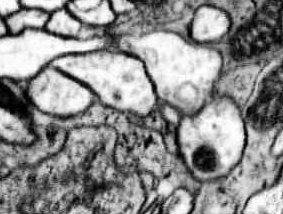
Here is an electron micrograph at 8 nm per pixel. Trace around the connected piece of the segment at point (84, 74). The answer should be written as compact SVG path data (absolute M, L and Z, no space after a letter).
M98 50L90 54L68 54L54 58L50 62L52 68L64 72L66 76L82 82L88 86L106 106L116 108L120 112L134 112L138 116L148 116L158 108L158 96L154 92L154 86L150 84L150 78L146 76L142 60L136 56L130 56L122 50Z

